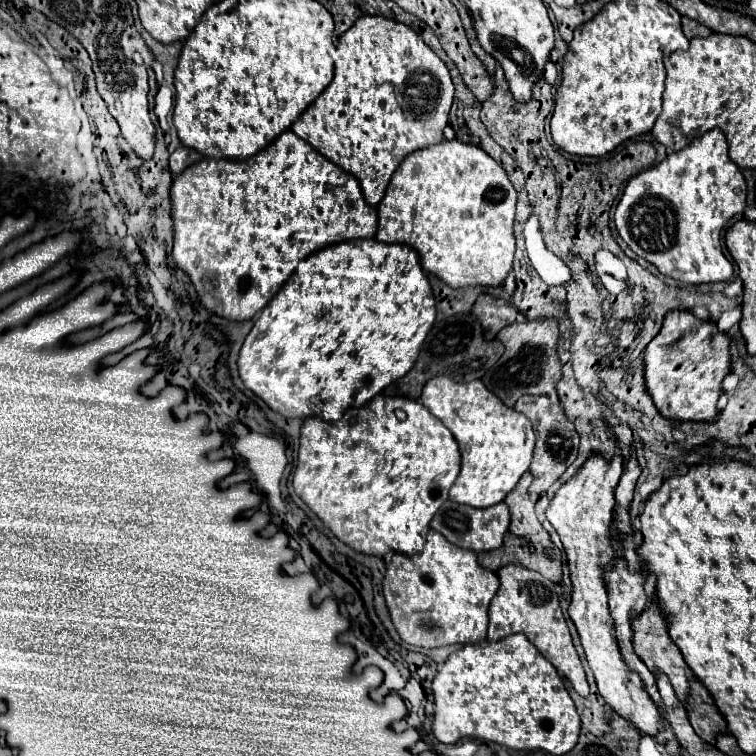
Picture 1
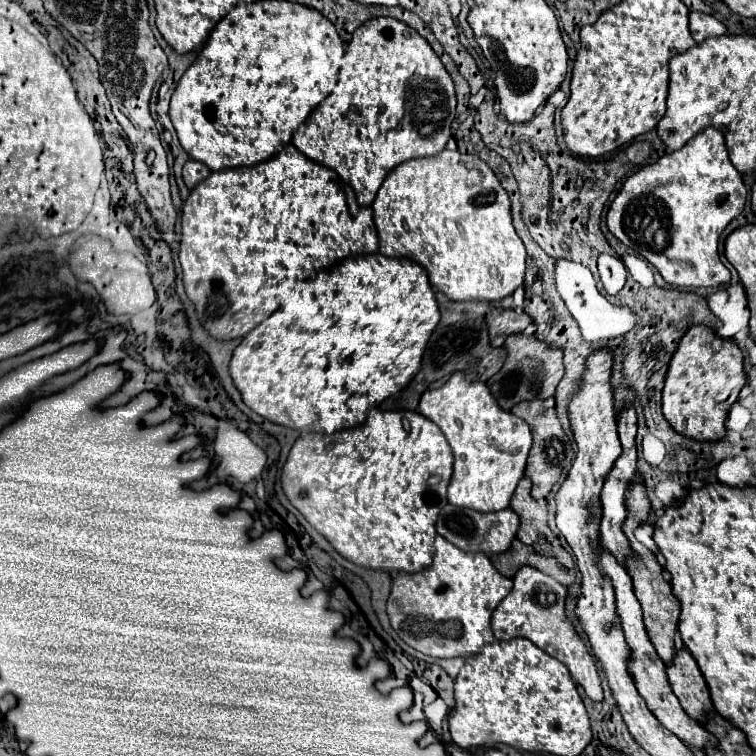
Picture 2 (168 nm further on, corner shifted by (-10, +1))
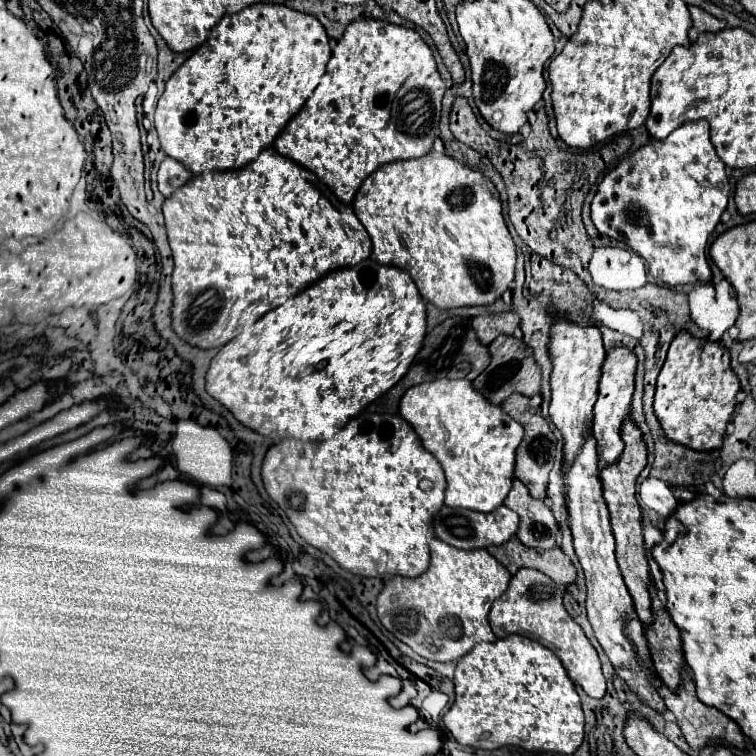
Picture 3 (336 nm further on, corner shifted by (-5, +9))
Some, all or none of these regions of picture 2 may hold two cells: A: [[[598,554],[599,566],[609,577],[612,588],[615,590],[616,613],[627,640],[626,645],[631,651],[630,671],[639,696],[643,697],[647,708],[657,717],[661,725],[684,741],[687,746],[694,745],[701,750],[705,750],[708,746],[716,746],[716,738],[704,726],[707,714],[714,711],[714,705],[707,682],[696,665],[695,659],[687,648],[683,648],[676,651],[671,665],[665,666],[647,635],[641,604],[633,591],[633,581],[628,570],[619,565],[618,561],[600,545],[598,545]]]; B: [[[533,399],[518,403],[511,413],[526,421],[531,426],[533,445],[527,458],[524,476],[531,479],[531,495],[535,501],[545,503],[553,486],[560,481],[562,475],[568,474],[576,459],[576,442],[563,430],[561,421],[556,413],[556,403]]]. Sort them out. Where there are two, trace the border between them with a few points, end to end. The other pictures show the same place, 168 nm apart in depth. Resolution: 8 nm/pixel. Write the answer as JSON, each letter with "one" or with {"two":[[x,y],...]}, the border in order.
{"A":{"two":[[666,666],[667,682],[678,703],[690,718],[703,726]]},"B":"one"}

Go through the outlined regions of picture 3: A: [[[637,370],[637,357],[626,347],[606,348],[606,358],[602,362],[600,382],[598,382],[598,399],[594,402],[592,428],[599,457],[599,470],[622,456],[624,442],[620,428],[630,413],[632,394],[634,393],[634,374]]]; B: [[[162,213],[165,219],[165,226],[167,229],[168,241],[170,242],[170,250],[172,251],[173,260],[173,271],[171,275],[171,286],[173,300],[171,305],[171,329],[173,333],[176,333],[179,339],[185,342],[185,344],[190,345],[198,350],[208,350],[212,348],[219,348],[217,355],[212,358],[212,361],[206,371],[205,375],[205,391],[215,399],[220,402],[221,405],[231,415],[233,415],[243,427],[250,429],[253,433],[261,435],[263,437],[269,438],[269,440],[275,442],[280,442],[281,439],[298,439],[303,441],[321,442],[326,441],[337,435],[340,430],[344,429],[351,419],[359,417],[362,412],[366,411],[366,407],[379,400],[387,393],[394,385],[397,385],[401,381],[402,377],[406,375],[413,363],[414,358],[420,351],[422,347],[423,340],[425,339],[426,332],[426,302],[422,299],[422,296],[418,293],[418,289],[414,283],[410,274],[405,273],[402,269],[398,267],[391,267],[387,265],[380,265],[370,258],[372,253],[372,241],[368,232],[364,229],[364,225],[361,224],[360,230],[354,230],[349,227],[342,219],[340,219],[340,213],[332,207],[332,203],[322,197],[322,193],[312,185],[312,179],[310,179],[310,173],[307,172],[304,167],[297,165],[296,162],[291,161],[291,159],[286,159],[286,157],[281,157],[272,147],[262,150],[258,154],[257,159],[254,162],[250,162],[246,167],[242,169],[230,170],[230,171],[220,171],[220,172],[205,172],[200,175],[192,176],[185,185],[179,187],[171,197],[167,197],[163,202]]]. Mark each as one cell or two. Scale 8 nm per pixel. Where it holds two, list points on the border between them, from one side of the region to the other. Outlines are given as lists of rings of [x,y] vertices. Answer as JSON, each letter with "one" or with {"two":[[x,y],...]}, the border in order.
{"A":"one","B":{"two":[[369,258],[345,268],[331,270],[282,304],[270,309],[219,348]]}}

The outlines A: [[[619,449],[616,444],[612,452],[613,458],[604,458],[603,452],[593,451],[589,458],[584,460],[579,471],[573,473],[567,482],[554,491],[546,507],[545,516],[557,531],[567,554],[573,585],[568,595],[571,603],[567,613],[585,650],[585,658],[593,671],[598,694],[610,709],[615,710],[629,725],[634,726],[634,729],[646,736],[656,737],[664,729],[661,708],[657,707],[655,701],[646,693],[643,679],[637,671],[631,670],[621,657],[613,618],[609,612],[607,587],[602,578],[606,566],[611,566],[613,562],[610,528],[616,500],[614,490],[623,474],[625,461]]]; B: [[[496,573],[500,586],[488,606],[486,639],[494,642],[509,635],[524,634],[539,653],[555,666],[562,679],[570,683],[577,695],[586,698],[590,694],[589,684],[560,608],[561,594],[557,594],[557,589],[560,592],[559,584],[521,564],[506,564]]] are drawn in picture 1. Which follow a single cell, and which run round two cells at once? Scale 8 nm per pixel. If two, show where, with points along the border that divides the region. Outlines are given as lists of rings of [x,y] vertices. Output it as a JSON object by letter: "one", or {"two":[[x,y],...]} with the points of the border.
{"A":"one","B":"one"}

